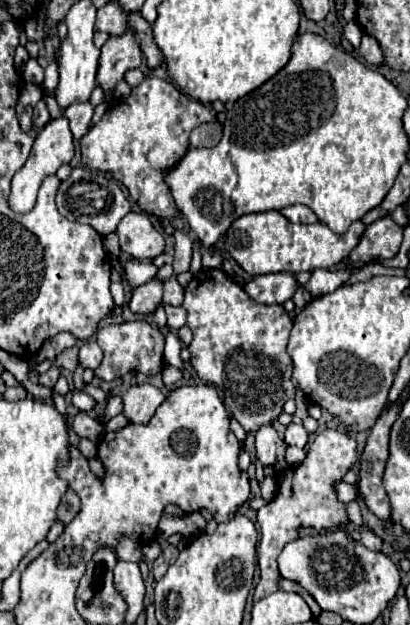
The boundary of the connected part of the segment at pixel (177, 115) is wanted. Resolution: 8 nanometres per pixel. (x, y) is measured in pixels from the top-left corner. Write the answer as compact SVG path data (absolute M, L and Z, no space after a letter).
M147 76L127 98L115 100L101 122L81 138L81 156L91 170L109 172L119 180L141 210L171 220L177 206L169 198L163 172L185 156L189 132L209 120L213 120L211 112L203 104L187 98L173 82Z

